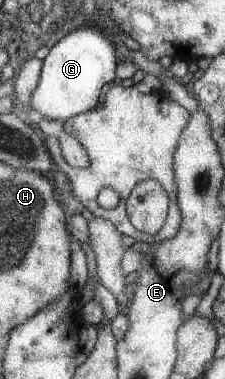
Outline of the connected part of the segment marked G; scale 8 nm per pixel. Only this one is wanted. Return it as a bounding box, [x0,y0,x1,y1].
[28,25,117,121]

